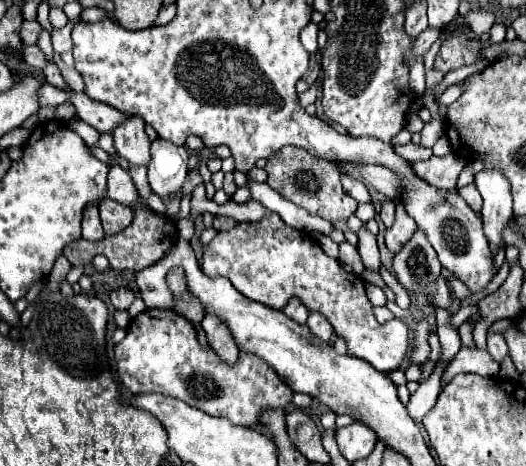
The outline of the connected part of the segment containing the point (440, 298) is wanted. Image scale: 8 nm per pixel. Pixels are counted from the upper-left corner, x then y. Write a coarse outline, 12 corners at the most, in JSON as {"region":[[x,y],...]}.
{"region":[[444,277],[436,279],[436,295],[438,307],[450,307],[450,289]]}

